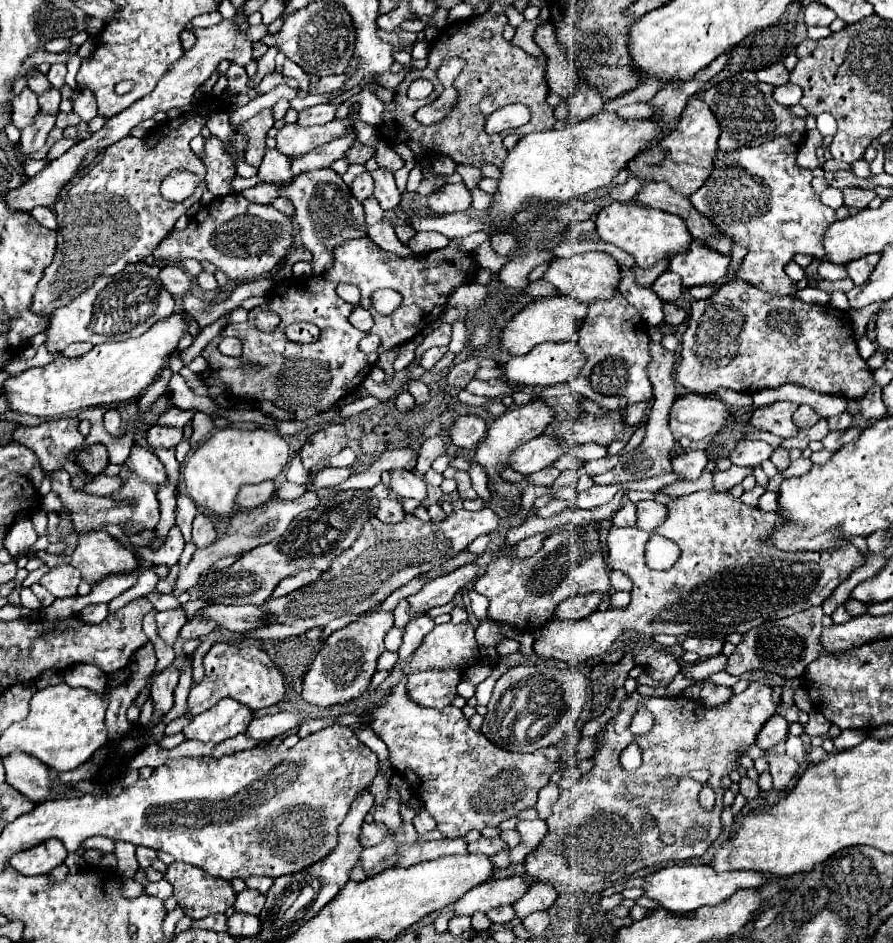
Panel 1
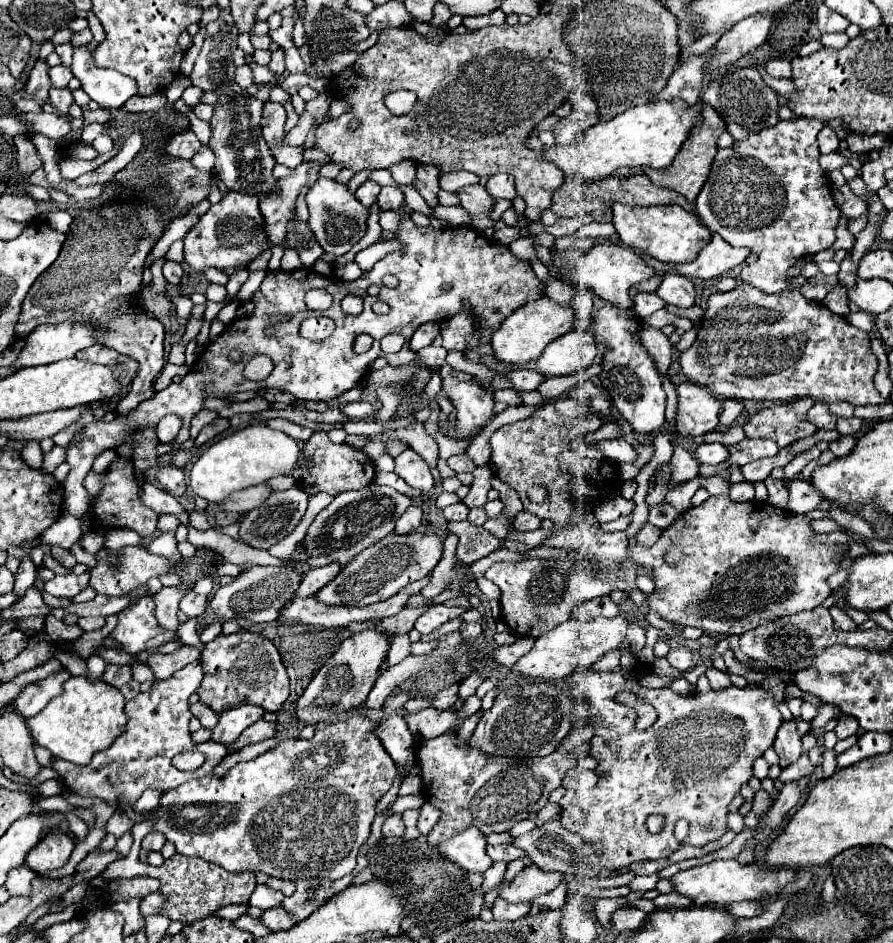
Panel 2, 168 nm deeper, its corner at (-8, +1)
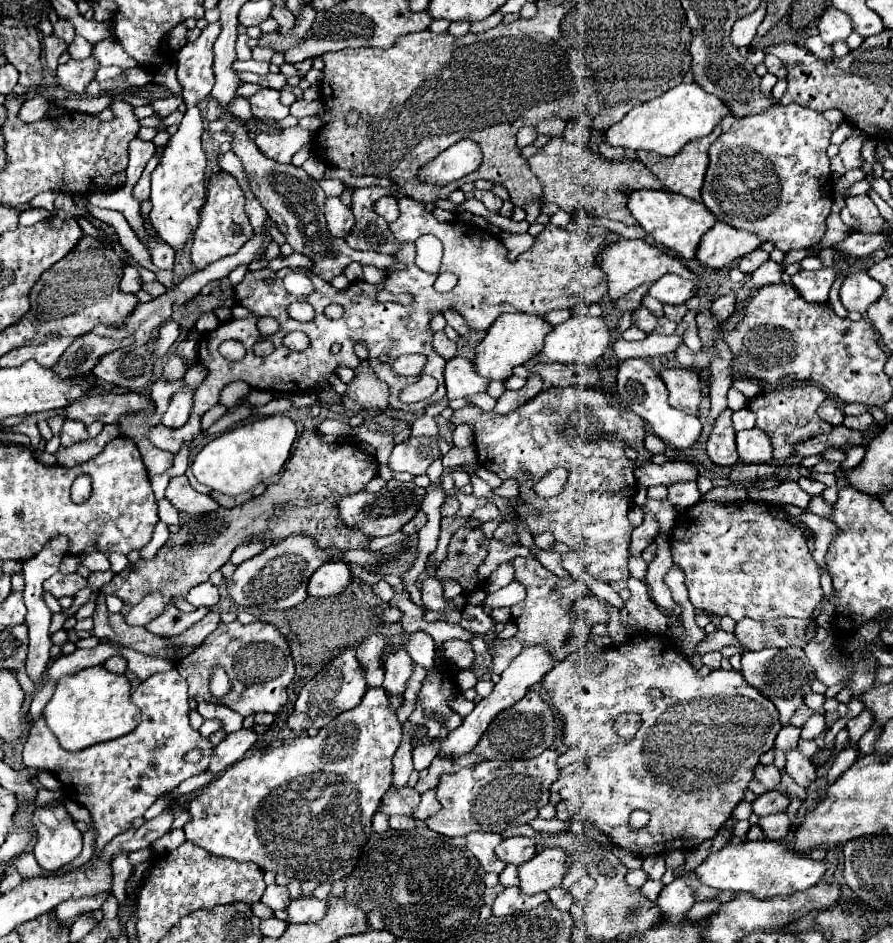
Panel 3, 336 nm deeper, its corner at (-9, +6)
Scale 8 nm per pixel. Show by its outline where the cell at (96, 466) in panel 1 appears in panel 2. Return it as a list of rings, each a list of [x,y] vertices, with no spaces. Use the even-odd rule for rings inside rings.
[[[111,449],[106,450],[95,459],[91,470],[96,473],[104,473],[115,458],[117,458],[115,451]]]

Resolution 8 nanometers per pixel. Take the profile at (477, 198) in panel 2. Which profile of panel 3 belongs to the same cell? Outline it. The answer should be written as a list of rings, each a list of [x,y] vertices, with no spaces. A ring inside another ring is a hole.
[[[476,189],[476,191],[474,191],[474,197],[480,199],[490,211],[500,211],[500,207],[502,207],[502,203],[504,203],[504,201],[502,201],[500,197],[496,197],[492,191],[478,191],[478,189]]]

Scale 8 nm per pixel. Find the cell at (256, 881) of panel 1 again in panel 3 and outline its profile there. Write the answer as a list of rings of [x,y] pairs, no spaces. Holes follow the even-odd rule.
[[[276,875],[276,883],[288,887],[292,899],[298,899],[298,897],[300,897],[300,883],[298,883],[296,879],[288,879],[288,877],[284,877],[284,875]]]

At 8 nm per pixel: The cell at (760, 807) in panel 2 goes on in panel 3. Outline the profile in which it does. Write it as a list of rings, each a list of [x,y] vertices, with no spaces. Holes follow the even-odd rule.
[[[766,791],[754,801],[754,813],[760,815],[770,815],[770,813],[780,813],[788,807],[790,797],[780,793],[780,791]]]

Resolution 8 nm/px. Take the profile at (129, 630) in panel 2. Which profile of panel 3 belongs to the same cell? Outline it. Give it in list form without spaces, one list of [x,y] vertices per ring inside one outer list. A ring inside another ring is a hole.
[[[168,603],[164,613],[158,615],[156,619],[152,619],[146,629],[154,635],[170,635],[170,637],[176,637],[180,633],[184,633],[188,627],[192,627],[194,623],[198,623],[210,609],[208,607],[198,607],[196,611],[192,613],[184,613],[180,611],[174,603]]]

